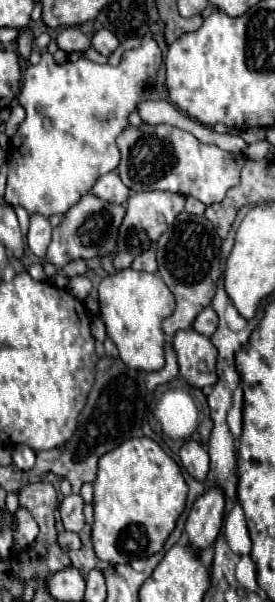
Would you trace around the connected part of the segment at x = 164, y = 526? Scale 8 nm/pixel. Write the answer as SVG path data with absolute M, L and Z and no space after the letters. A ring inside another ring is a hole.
M131 438L125 440L115 450L103 454L99 458L99 472L93 482L95 498L93 498L93 510L95 510L95 522L91 530L91 542L95 548L97 558L109 562L109 564L129 564L137 558L149 558L163 550L165 540L175 528L177 518L185 510L187 500L187 484L183 480L183 474L173 458L165 454L165 450L153 442L151 438Z

